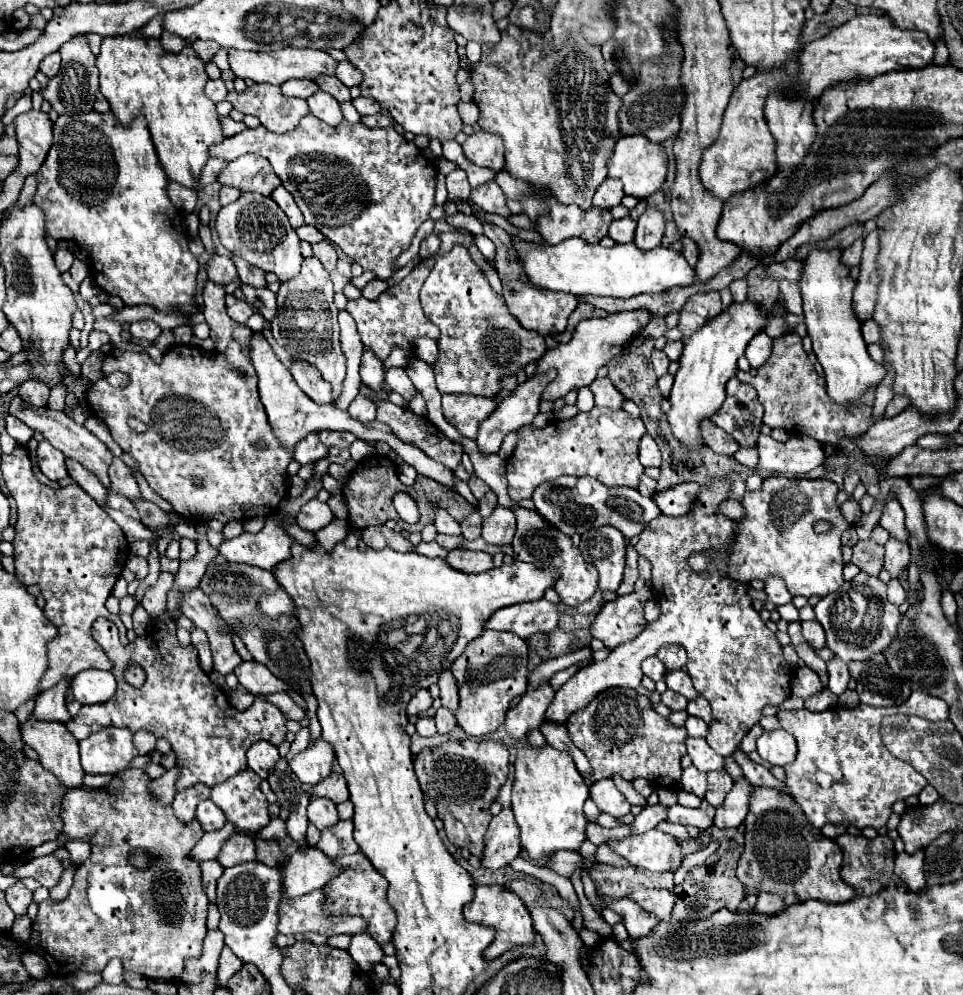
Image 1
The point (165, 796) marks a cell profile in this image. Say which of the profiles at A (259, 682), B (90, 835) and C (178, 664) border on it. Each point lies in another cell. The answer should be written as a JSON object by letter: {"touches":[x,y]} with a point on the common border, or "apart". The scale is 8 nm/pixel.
{"A":"apart","B":{"touches":[156,796]},"C":{"touches":[178,776]}}

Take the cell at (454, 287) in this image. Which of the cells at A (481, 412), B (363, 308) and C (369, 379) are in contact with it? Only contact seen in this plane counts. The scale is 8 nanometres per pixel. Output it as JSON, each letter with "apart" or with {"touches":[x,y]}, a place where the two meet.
{"A":{"touches":[469,394]},"B":{"touches":[422,306]},"C":"apart"}

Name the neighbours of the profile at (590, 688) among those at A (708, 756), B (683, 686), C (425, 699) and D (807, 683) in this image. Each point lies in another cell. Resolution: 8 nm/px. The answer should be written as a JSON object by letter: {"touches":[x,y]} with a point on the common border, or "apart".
{"A":{"touches":[712,748]},"B":{"touches":[692,681]},"C":"apart","D":{"touches":[791,681]}}

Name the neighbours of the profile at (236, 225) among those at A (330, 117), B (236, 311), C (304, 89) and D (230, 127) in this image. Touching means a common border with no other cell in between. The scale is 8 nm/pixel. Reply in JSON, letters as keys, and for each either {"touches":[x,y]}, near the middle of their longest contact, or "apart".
{"A":"apart","B":"apart","C":"apart","D":"apart"}

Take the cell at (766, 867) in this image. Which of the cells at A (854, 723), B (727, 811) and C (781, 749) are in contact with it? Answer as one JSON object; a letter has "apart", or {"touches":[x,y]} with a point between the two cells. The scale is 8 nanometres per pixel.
{"A":{"touches":[802,810]},"B":{"touches":[749,804]},"C":"apart"}

